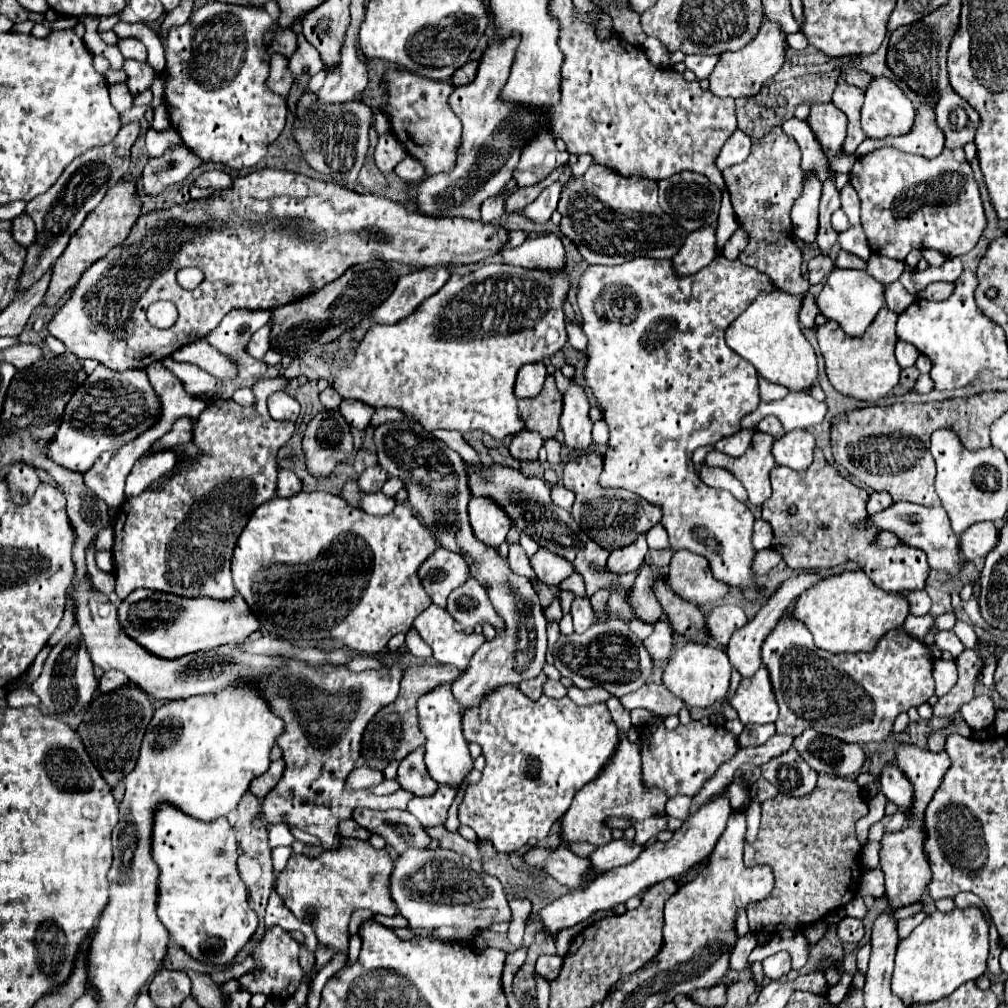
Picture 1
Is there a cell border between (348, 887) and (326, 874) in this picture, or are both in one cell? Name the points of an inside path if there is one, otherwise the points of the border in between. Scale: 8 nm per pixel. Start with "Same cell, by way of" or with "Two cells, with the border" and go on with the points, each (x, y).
Same cell, by way of (337, 881)

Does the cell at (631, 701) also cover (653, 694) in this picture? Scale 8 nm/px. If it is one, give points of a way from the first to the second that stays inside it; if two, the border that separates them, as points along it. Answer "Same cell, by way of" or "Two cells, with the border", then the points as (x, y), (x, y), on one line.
Same cell, by way of (642, 702)

